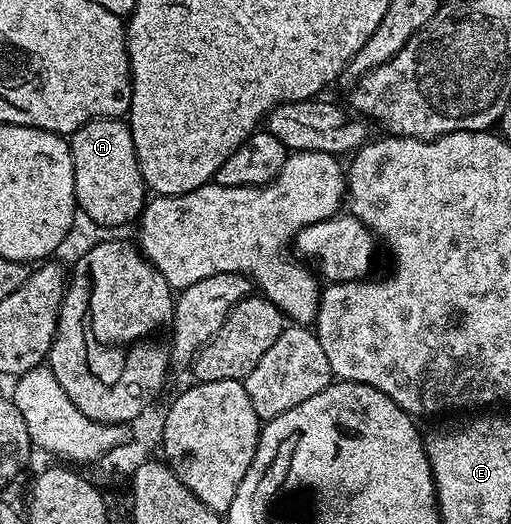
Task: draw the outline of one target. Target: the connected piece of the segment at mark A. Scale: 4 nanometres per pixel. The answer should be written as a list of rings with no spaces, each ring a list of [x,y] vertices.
[[[95,118],[92,122],[86,122],[81,129],[70,135],[71,155],[73,156],[73,180],[75,181],[75,205],[91,222],[96,222],[99,226],[123,226],[126,222],[134,223],[139,215],[143,213],[145,205],[145,183],[141,176],[141,168],[137,164],[137,152],[133,148],[133,136],[130,125],[126,121],[117,118]]]

